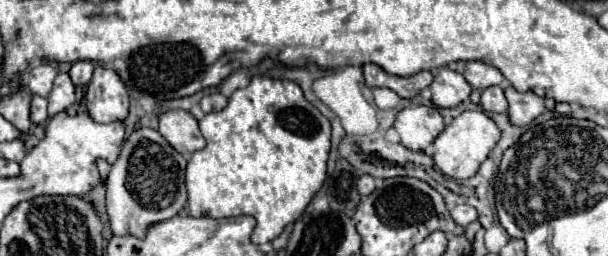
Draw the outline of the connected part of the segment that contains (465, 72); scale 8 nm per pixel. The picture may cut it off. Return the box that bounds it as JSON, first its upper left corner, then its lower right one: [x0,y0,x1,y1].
[457,61,505,89]

